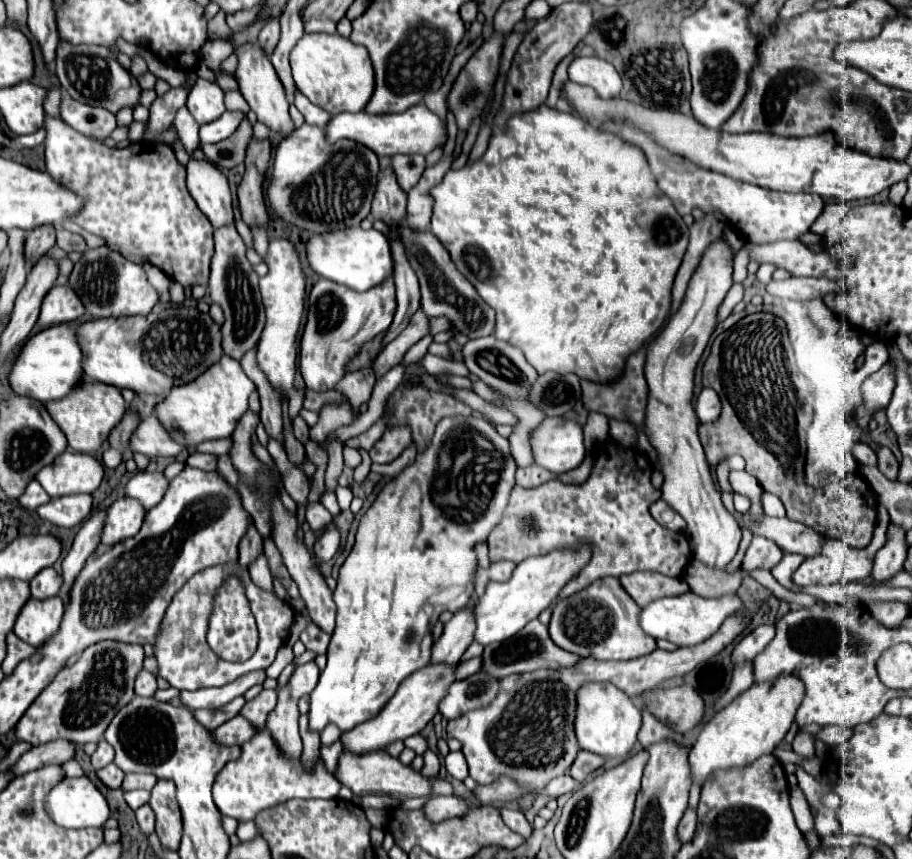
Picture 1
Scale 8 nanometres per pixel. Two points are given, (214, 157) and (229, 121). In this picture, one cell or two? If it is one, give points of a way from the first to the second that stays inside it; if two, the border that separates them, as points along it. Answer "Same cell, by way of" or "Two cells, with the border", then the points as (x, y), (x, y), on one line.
Two cells, with the border (201, 144), (221, 143), (221, 141), (227, 140), (229, 137), (232, 137), (236, 133), (236, 130), (240, 127), (240, 124), (246, 119)

